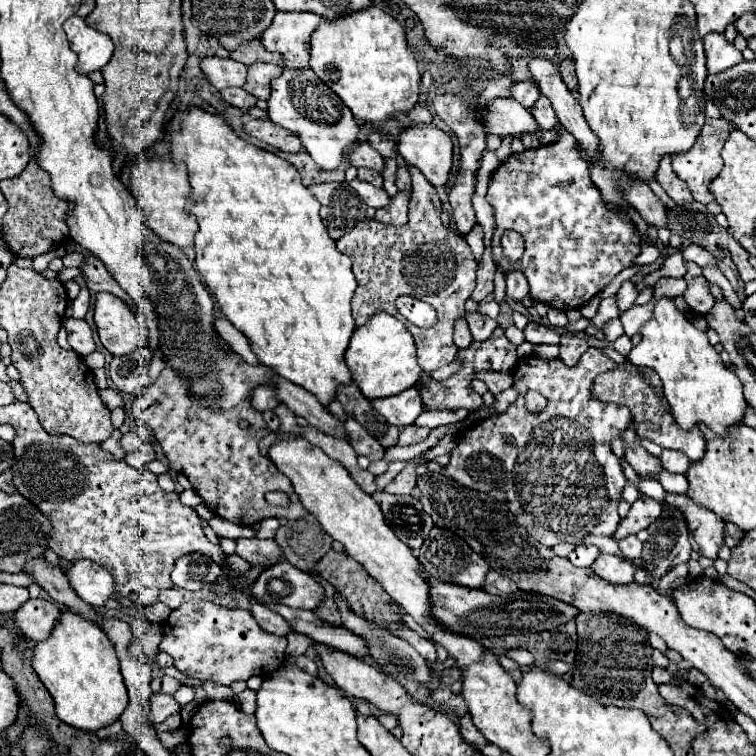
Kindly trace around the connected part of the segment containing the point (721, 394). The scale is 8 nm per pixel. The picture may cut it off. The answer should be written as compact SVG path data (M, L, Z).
M663 296L655 302L653 320L639 330L641 342L629 352L629 360L639 368L651 368L663 382L663 392L671 406L671 414L679 426L689 430L699 422L707 424L715 434L727 434L731 426L743 420L745 398L739 378L723 368L719 352L709 344L707 334L697 330L673 304Z

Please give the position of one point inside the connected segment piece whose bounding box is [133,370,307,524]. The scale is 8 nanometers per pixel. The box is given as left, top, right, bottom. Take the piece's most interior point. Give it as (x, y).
(222, 460)

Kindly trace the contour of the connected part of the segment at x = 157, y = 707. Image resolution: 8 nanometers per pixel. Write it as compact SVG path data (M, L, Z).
M153 694L153 696L149 698L149 716L147 716L147 720L149 720L151 724L159 724L159 722L163 722L169 714L179 712L179 708L181 708L181 706L175 702L173 696Z

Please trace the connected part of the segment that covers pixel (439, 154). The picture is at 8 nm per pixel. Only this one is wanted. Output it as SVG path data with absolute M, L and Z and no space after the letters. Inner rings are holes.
M411 124L401 130L397 152L407 164L419 168L435 188L445 186L453 164L453 142L447 132L435 124Z

